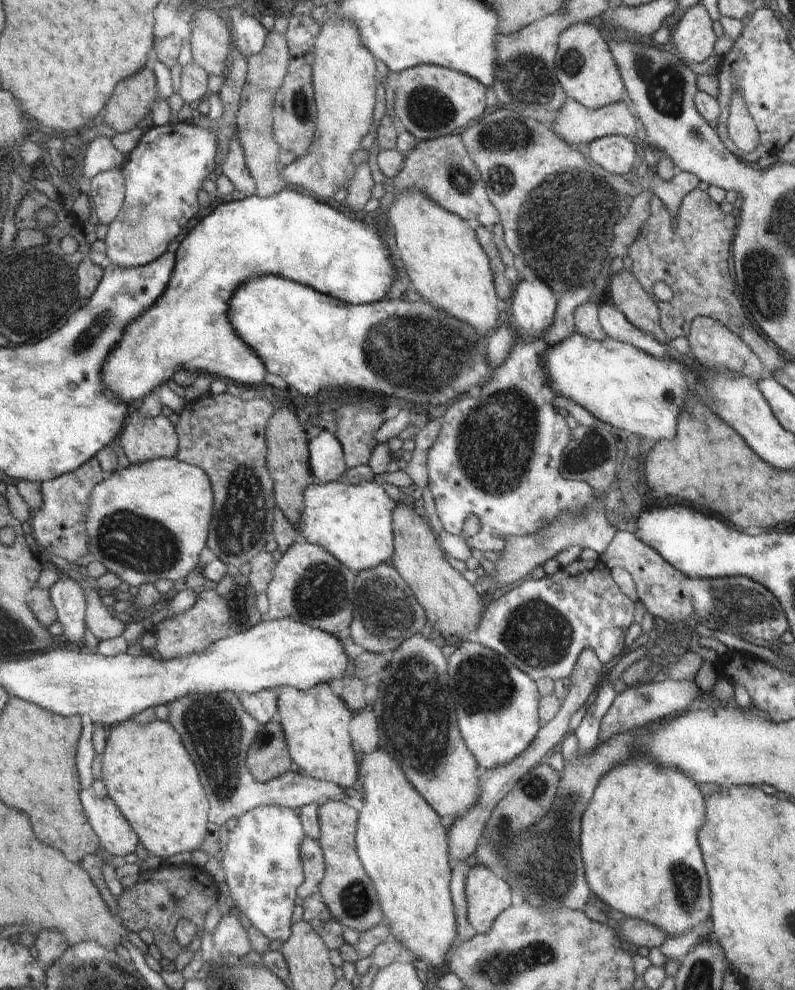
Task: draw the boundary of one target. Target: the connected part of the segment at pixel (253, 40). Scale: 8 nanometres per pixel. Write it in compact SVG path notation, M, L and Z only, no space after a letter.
M243 8L234 9L230 15L230 24L236 30L237 40L235 46L248 58L261 51L266 42L267 31L260 23L260 20L245 15Z

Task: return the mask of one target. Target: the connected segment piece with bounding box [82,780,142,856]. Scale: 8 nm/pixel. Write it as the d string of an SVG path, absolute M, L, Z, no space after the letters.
M97 780L92 788L85 789L82 800L86 815L89 816L107 852L113 856L126 856L136 852L138 844L142 842L141 837L110 796L109 788L103 780Z

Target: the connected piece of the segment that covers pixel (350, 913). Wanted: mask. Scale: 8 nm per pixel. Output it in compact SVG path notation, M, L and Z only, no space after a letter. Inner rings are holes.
M342 801L320 804L317 810L320 826L319 844L325 858L326 880L317 888L328 910L339 924L363 933L385 922L377 889L366 873L356 852L356 829L360 813Z

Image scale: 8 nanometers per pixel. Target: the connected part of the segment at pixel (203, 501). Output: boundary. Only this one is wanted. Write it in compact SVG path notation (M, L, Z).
M177 456L174 458L158 458L158 460L152 460L152 462L144 462L144 464L132 464L128 468L112 473L110 478L106 479L104 483L98 484L97 488L94 488L92 504L90 504L88 534L92 556L131 586L142 588L144 584L154 584L154 582L158 582L162 578L173 580L177 586L181 586L185 580L184 578L188 578L188 574L192 574L195 571L194 569L198 567L200 556L202 556L204 548L208 546L210 532L213 528L214 514L216 513L216 490L216 485L206 470L181 461Z

